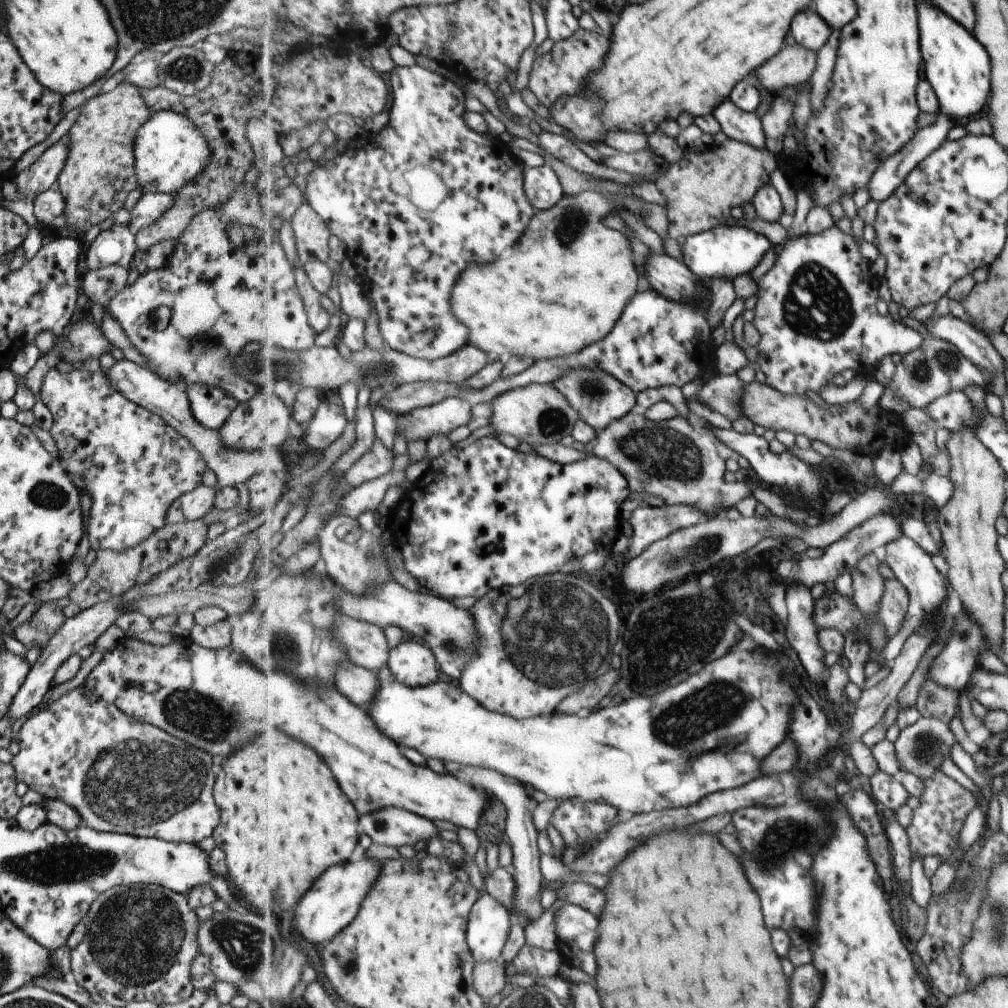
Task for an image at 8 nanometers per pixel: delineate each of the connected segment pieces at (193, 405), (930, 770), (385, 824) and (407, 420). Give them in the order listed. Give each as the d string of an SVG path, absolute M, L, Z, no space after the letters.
M201 383L190 384L185 394L192 417L199 425L216 431L238 403L232 396L225 394L223 389Z
M921 716L918 721L901 730L894 743L904 772L911 772L923 780L934 775L936 764L941 764L943 758L949 757L949 748L956 742L945 720Z
M387 807L370 815L361 815L361 833L367 834L377 844L401 848L443 836L435 822L420 814Z
M449 397L434 405L413 409L399 416L395 434L403 436L406 442L426 442L435 434L449 436L454 430L470 423L473 407L467 399Z

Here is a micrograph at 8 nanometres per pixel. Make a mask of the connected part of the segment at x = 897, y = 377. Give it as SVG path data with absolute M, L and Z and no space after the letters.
M928 334L921 347L902 357L887 387L893 389L899 398L909 402L910 407L921 409L948 392L961 391L968 384L976 384L986 390L984 375L956 346Z

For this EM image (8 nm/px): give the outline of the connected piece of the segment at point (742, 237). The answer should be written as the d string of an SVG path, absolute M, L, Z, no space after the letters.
M721 225L687 238L682 247L683 262L702 278L704 284L709 284L715 277L731 277L735 280L738 276L751 274L771 247L771 242L755 230L739 225Z

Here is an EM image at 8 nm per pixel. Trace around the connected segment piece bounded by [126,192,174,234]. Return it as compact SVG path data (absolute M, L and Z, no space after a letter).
M169 193L141 194L130 212L127 228L135 234L139 229L155 222L173 204L174 196Z

